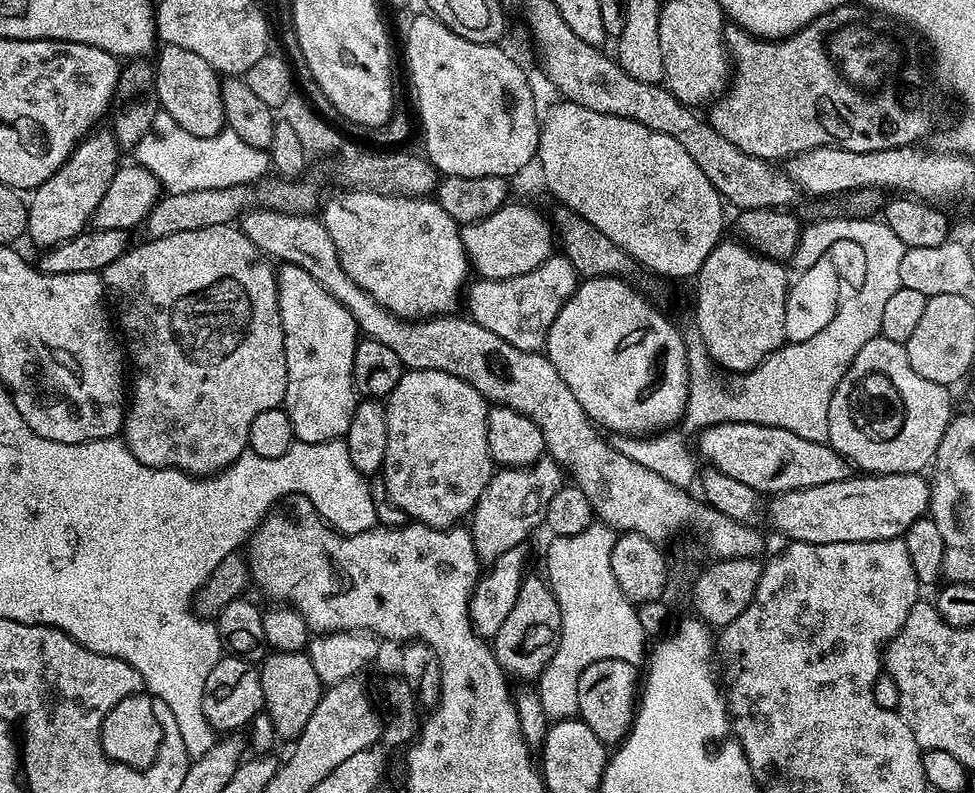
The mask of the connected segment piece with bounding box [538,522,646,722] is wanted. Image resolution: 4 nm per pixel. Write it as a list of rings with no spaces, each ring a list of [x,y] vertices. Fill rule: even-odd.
[[[590,523],[581,533],[570,537],[551,537],[548,544],[548,573],[546,579],[558,598],[562,610],[562,634],[554,658],[538,678],[542,710],[549,721],[573,719],[578,713],[578,678],[586,666],[594,662],[626,658],[640,666],[646,660],[646,633],[637,605],[622,594],[618,578],[610,566],[617,533],[607,524]]]

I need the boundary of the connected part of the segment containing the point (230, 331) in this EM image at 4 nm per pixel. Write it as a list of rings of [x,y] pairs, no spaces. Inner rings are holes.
[[[215,224],[215,225],[214,225],[214,226],[206,226],[206,227],[205,227],[205,228],[203,228],[203,229],[202,229],[202,230],[182,230],[182,234],[170,234],[170,235],[169,235],[169,236],[158,236],[158,237],[155,237],[155,238],[148,238],[148,239],[145,239],[145,241],[146,241],[146,242],[145,242],[145,244],[142,244],[142,245],[140,245],[140,246],[139,246],[139,247],[138,247],[138,248],[136,248],[136,246],[132,246],[132,247],[129,247],[129,249],[128,249],[128,251],[126,251],[126,252],[123,252],[123,254],[121,254],[121,256],[119,256],[119,258],[118,258],[118,259],[117,259],[117,260],[115,260],[115,261],[114,261],[114,262],[110,262],[110,266],[106,266],[106,267],[105,267],[105,268],[104,268],[104,270],[103,270],[103,273],[102,273],[102,279],[103,279],[103,281],[104,281],[104,286],[105,286],[105,289],[107,289],[107,291],[108,291],[108,292],[109,292],[109,293],[110,293],[110,296],[111,296],[111,299],[112,299],[112,296],[113,296],[113,298],[114,298],[114,299],[116,299],[116,312],[117,312],[117,314],[118,314],[118,315],[120,315],[120,324],[119,324],[119,320],[118,320],[118,328],[119,328],[119,331],[120,331],[120,332],[121,332],[121,333],[122,333],[122,336],[123,336],[123,332],[122,332],[122,331],[124,331],[124,336],[125,336],[125,337],[124,337],[124,336],[123,336],[123,339],[124,339],[124,340],[125,340],[125,341],[126,341],[126,356],[127,356],[127,359],[128,359],[128,360],[129,360],[129,361],[130,361],[130,364],[131,364],[131,367],[132,367],[132,364],[133,364],[133,366],[134,366],[134,367],[136,367],[136,381],[134,381],[134,382],[133,382],[133,384],[132,384],[132,381],[131,381],[131,384],[130,384],[130,403],[129,403],[129,404],[128,404],[128,405],[127,405],[127,408],[126,408],[126,415],[125,415],[125,418],[124,418],[124,426],[123,426],[123,429],[122,429],[122,440],[123,440],[123,443],[124,443],[124,444],[125,444],[125,445],[126,445],[126,447],[127,447],[127,448],[128,448],[128,449],[130,449],[130,450],[131,450],[131,452],[132,452],[132,453],[133,453],[133,454],[134,454],[134,458],[138,458],[138,462],[142,462],[142,463],[143,463],[143,464],[145,464],[145,465],[146,465],[146,466],[150,466],[150,467],[151,467],[151,468],[176,468],[176,469],[177,469],[177,470],[179,470],[179,472],[187,472],[187,473],[188,473],[188,475],[189,475],[189,476],[202,476],[202,477],[206,477],[206,476],[214,476],[214,475],[216,475],[216,473],[217,473],[217,472],[222,472],[222,471],[224,471],[224,469],[225,469],[225,468],[229,468],[229,466],[230,466],[230,465],[232,465],[232,463],[234,463],[234,461],[236,461],[236,460],[237,460],[237,458],[238,458],[238,457],[239,457],[239,456],[240,456],[240,455],[241,455],[241,454],[243,454],[243,452],[245,452],[245,451],[246,451],[246,449],[247,449],[247,446],[248,446],[248,435],[249,435],[249,434],[250,434],[250,422],[254,422],[254,418],[258,418],[258,414],[262,414],[262,410],[270,410],[270,409],[271,409],[271,408],[278,408],[278,407],[281,407],[281,405],[283,405],[283,402],[284,402],[284,395],[285,395],[285,394],[286,394],[286,354],[285,354],[285,353],[284,353],[284,335],[283,335],[283,334],[282,334],[282,322],[281,322],[281,321],[280,321],[280,311],[279,311],[279,310],[278,310],[278,290],[277,290],[277,289],[276,289],[276,273],[277,273],[277,269],[276,269],[276,268],[275,268],[275,267],[274,267],[274,264],[273,264],[273,261],[272,261],[272,260],[271,260],[271,259],[269,259],[269,257],[267,257],[267,256],[265,256],[265,255],[264,255],[264,253],[263,253],[263,252],[261,252],[261,251],[260,251],[260,249],[259,249],[259,248],[256,248],[256,247],[255,247],[255,246],[254,246],[254,242],[250,242],[250,238],[246,238],[246,234],[245,234],[245,233],[244,233],[244,232],[242,232],[242,231],[240,231],[240,229],[239,229],[239,227],[236,227],[236,226],[233,226],[233,225],[232,225],[232,224]]]

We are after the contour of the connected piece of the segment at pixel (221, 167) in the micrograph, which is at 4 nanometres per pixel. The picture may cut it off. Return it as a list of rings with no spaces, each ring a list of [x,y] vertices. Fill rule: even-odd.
[[[160,110],[151,128],[132,152],[135,163],[154,173],[167,193],[190,193],[202,189],[222,189],[234,185],[253,185],[270,170],[269,153],[250,146],[238,134],[225,128],[213,138],[189,134],[170,114]],[[268,171],[268,172],[267,172]]]

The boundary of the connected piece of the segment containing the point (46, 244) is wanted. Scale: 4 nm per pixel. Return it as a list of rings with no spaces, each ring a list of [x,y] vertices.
[[[93,130],[77,144],[70,158],[46,182],[42,182],[31,193],[28,205],[27,239],[37,244],[37,249],[47,250],[74,238],[89,227],[98,202],[102,202],[102,194],[106,194],[106,186],[114,178],[121,163],[122,149],[116,143],[112,130],[100,132]]]

